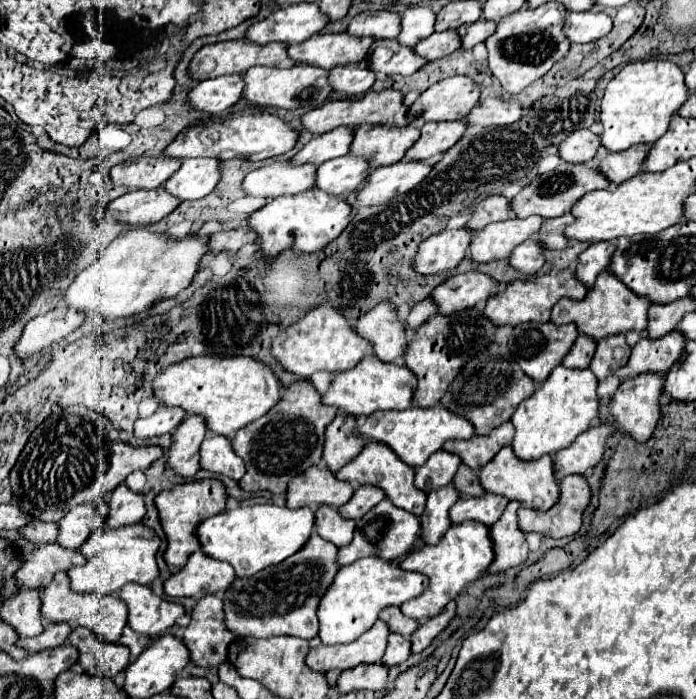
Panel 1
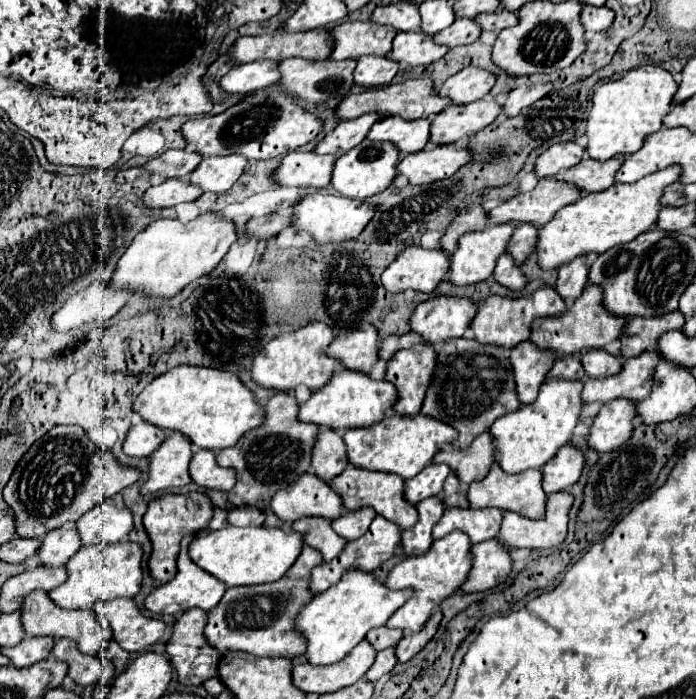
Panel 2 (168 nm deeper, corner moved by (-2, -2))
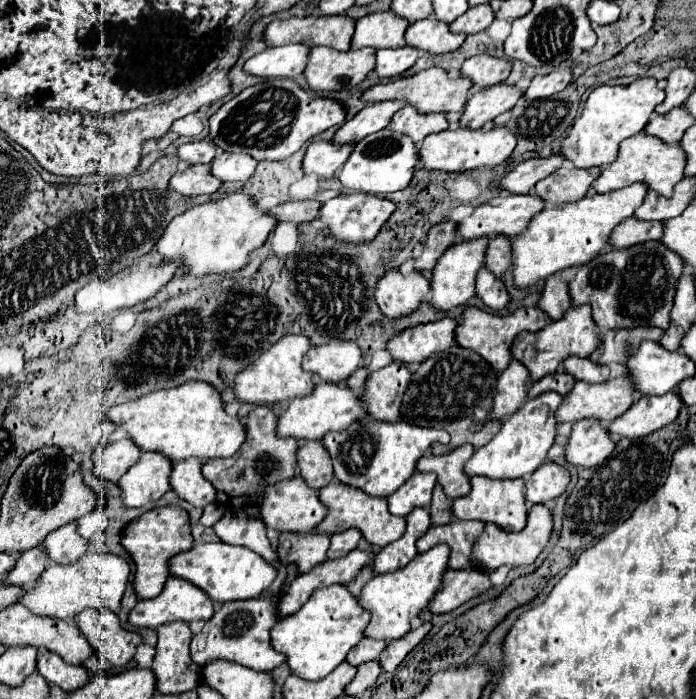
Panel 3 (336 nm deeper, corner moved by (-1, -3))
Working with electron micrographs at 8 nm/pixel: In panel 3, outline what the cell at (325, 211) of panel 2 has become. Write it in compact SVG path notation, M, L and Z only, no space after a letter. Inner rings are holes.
M365 192L355 194L341 194L337 198L331 198L323 202L319 220L325 222L325 228L343 242L369 242L377 236L381 226L389 220L389 216L395 212L395 202L383 198L383 196L371 196Z

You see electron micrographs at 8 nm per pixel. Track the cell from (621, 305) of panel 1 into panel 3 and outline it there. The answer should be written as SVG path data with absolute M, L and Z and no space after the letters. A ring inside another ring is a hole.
M585 304L585 306L579 306L579 308L569 308L567 314L561 320L551 322L549 326L545 326L539 332L533 332L533 334L531 332L523 332L523 334L519 334L515 338L515 342L511 344L511 354L525 368L529 368L531 382L537 382L543 376L557 372L559 364L567 356L587 358L597 346L599 346L599 336L595 334L595 322L591 318L591 308Z

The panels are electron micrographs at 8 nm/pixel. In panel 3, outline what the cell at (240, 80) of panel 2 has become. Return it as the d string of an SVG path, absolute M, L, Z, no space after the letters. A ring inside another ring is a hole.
M287 44L279 48L267 48L247 60L245 70L255 76L265 78L297 78L307 66L311 46L307 44Z

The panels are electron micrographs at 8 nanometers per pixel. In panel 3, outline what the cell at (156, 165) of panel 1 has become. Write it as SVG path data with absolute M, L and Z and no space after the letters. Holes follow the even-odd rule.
M209 138L201 142L189 142L179 148L179 158L187 164L209 164L217 154L217 148L211 144Z

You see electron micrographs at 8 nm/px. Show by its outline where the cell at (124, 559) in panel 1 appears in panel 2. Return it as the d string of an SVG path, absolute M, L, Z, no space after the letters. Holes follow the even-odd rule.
M134 541L98 543L96 547L82 547L66 563L68 581L56 587L50 597L62 609L92 609L96 601L134 597L142 587L142 547Z

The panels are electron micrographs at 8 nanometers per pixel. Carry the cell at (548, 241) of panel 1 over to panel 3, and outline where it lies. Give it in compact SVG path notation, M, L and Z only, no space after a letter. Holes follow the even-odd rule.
M505 236L489 238L485 252L485 268L495 276L501 276L511 266L511 240Z

